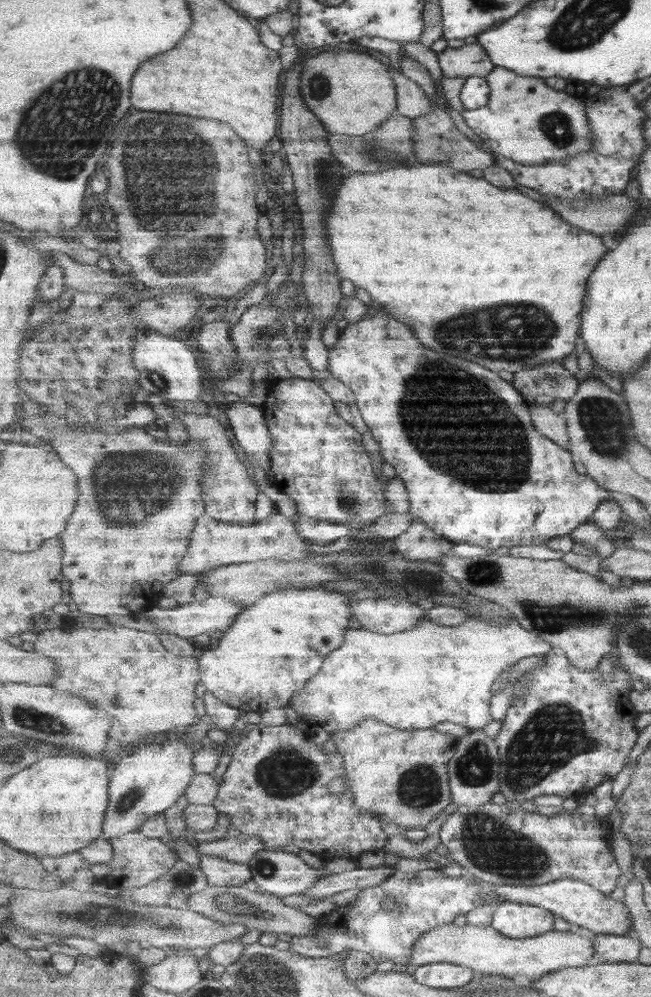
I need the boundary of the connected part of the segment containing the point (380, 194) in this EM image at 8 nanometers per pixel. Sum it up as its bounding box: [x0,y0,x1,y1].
[327,163,610,373]

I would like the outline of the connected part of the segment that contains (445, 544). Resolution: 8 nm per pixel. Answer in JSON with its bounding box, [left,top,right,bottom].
[395,516,455,561]

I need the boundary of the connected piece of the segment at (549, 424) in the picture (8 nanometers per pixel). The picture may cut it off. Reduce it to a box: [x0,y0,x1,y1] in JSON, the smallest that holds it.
[530,400,570,449]

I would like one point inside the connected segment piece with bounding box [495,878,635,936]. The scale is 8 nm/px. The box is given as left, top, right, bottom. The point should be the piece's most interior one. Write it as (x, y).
(579, 902)

